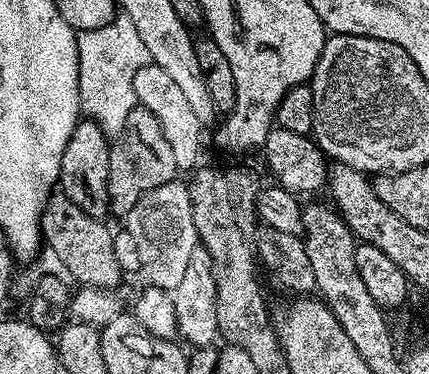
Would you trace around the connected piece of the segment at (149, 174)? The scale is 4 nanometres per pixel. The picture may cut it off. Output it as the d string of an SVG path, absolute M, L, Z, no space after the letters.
M136 107L129 111L129 119L125 119L125 127L110 142L109 151L109 199L110 212L119 215L127 214L153 187L161 187L161 183L176 180L177 170L173 163L173 150L165 140L165 131L161 131L161 123L157 123L150 111Z

